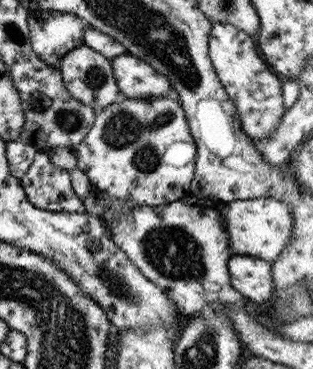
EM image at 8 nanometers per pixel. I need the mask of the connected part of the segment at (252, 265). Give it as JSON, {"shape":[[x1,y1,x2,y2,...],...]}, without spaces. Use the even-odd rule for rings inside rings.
{"shape":[[235,254,227,262,231,287,244,299,262,303,274,293,271,265,250,256]]}

